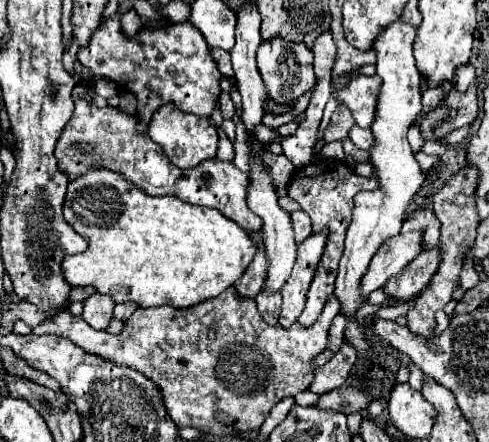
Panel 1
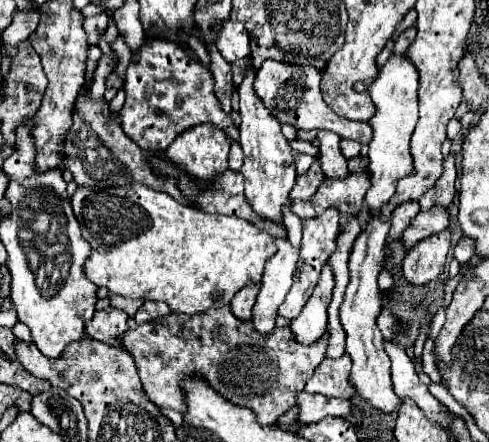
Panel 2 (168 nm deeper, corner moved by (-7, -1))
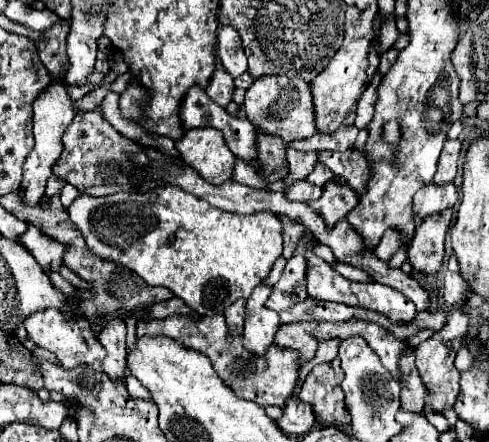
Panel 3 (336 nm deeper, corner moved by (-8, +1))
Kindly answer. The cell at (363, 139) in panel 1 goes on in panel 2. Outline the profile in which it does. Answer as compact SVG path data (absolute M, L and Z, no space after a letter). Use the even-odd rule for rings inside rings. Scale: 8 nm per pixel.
M265 60L263 66L257 70L255 78L255 92L263 100L263 104L279 118L279 122L289 122L301 130L331 130L337 132L341 138L357 140L359 144L369 144L373 138L373 130L367 122L355 122L347 118L339 118L323 100L321 96L321 72L315 66L295 66L279 60Z

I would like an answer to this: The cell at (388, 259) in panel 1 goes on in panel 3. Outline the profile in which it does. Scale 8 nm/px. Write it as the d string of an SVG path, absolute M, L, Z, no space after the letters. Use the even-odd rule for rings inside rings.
M430 182L424 188L420 188L414 196L414 208L416 208L416 216L420 220L424 220L424 216L432 216L442 212L448 206L454 206L458 198L458 192L454 188L454 182L448 182L444 186Z

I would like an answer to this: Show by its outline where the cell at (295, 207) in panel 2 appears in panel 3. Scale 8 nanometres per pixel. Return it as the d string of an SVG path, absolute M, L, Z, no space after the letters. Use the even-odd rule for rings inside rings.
M306 178L296 180L288 190L286 196L288 200L300 200L300 202L310 202L310 200L318 200L322 194L322 188L310 184Z

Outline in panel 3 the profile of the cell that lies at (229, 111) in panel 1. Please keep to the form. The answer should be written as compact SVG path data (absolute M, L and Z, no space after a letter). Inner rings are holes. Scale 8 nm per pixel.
M220 62L216 66L216 72L212 76L212 84L208 84L206 94L210 100L214 100L218 106L226 106L232 100L232 92L234 92L234 82L232 76L228 76L224 72L224 68L220 68Z

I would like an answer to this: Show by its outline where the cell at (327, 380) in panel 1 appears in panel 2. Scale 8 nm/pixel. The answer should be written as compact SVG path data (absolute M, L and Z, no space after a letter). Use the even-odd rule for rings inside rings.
M343 354L341 358L325 358L307 382L305 390L307 392L317 392L329 398L353 398L355 396L355 386L349 380L351 372L351 358L349 354Z

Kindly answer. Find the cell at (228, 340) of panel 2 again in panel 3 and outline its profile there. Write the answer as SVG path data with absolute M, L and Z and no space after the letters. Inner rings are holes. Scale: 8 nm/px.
M170 316L168 320L150 320L150 322L140 320L136 334L138 336L164 334L164 336L170 336L170 338L182 342L186 348L200 350L202 354L206 354L210 358L218 376L234 390L234 394L238 398L256 402L262 408L284 406L286 398L292 394L292 388L296 386L296 380L298 380L296 352L280 350L280 348L272 346L272 348L268 348L268 352L264 356L248 356L248 352L244 352L244 346L240 344L240 336L228 334L224 316L212 316L212 318L204 316L200 320L192 320L186 316Z

